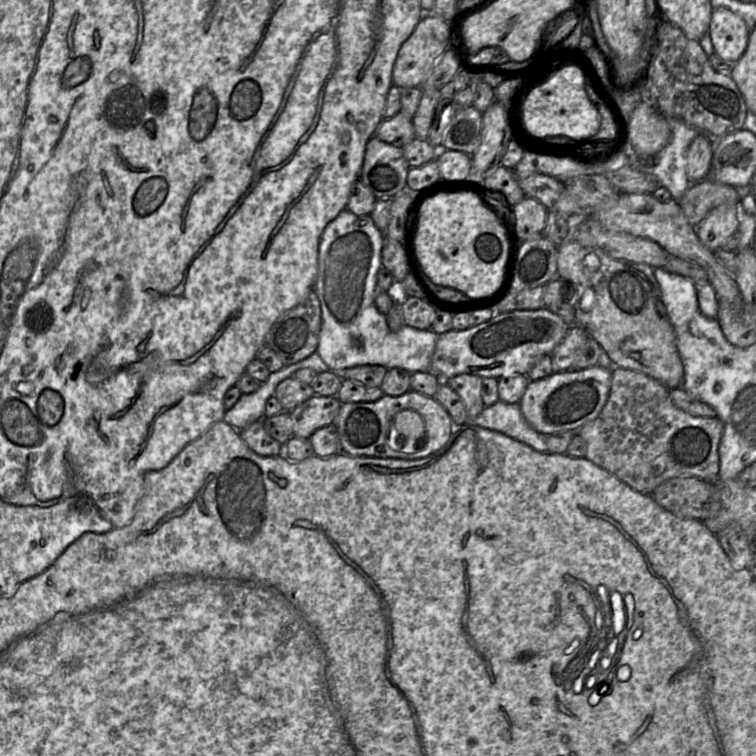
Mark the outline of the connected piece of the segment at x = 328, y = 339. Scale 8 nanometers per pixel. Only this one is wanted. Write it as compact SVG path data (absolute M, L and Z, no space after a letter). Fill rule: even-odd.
M344 209L324 228L318 247L318 273L314 283L321 307L321 330L316 353L319 354L328 371L342 372L358 365L380 365L387 369L402 368L410 373L429 372L437 334L431 329L416 329L404 325L398 331L391 331L386 315L376 307L374 300L377 288L377 273L382 267L381 251L384 232L374 223L370 215L356 215Z

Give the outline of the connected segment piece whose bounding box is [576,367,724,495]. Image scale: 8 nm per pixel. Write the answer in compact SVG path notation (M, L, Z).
M614 367L612 369L610 393L602 411L595 420L585 423L576 431L576 434L582 437L586 443L587 450L584 457L596 464L597 466L615 475L619 480L630 486L635 491L642 494L649 495L661 483L676 477L695 477L705 481L716 481L718 479L720 467L718 448L724 429L723 422L718 417L707 418L692 416L677 408L671 400L669 391L670 390L665 385L642 372Z

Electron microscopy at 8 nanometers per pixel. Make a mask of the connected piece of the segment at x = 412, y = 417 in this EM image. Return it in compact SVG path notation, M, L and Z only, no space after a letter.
M404 409L396 413L389 426L387 443L393 450L405 444L421 444L425 437L425 423L415 410Z

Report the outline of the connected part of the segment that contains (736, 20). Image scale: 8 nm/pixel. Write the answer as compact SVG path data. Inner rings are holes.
M725 7L713 9L709 34L714 53L726 61L736 63L748 46L749 32L745 21Z

